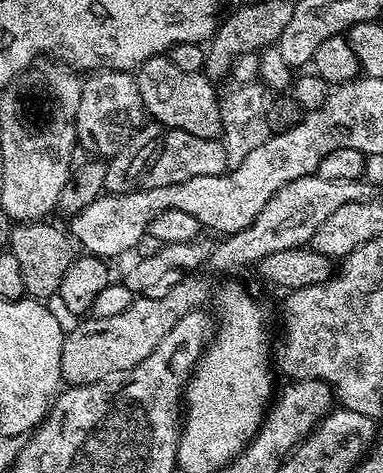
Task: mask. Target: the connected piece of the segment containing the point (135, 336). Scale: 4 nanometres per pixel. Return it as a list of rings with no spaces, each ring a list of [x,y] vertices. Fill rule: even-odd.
[[[184,275],[173,284],[171,289],[166,291],[166,295],[136,297],[126,311],[122,311],[110,319],[89,316],[87,319],[81,320],[69,331],[68,338],[66,338],[66,333],[63,340],[59,342],[59,376],[61,373],[68,380],[69,386],[89,385],[90,383],[98,383],[98,379],[114,377],[118,371],[130,371],[134,367],[138,367],[138,363],[142,363],[142,359],[146,359],[146,355],[150,355],[150,351],[154,351],[154,347],[158,347],[158,343],[162,343],[162,339],[166,339],[166,335],[170,335],[170,327],[174,327],[174,323],[178,323],[178,319],[182,319],[187,313],[193,313],[195,309],[201,308],[205,304],[203,301],[211,293],[211,287],[200,278],[200,275]]]

